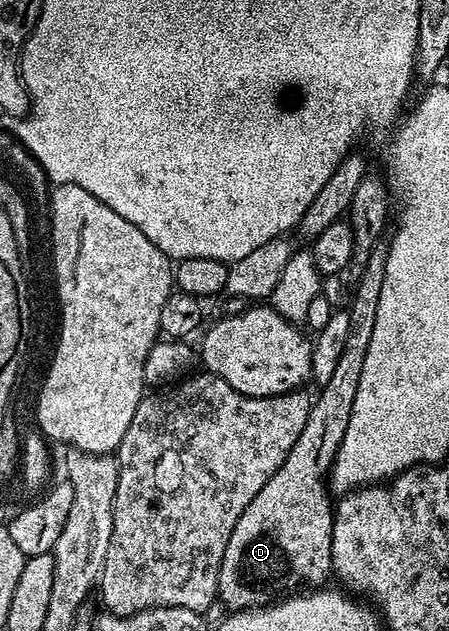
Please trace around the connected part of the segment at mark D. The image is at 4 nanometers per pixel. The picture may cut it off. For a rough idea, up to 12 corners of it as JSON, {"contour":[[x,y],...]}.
{"contour":[[385,254],[347,306],[347,343],[283,467],[231,531],[229,611],[333,573],[326,480],[371,343]]}

